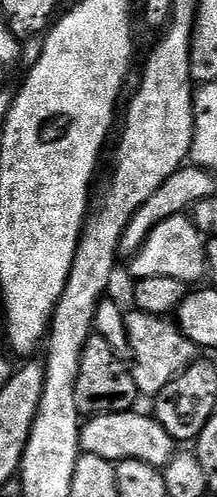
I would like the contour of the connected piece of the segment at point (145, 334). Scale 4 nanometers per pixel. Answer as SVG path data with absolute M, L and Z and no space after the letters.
M139 310L126 315L126 334L130 338L130 367L140 396L154 398L175 376L182 374L198 358L198 349L181 330L179 323L162 316L151 316Z

